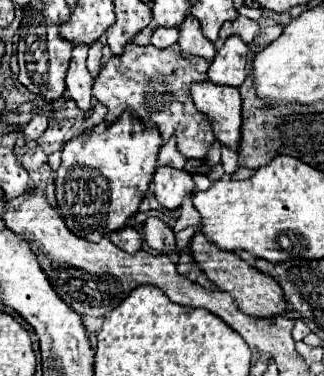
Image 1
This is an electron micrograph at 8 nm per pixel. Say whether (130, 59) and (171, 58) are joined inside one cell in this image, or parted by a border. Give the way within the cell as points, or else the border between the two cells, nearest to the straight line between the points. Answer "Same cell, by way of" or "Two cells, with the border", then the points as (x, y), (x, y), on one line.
Same cell, by way of (141, 65), (155, 62), (171, 65)

